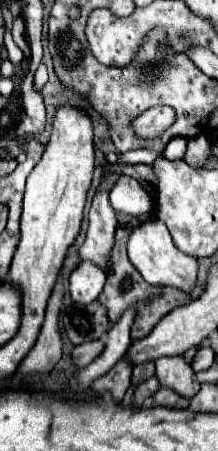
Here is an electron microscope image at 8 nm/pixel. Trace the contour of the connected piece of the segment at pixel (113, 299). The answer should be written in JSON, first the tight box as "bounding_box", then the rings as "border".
{"bounding_box":[98,228,202,340],"border":[[[118,228],[116,230],[116,242],[114,242],[114,248],[112,248],[112,274],[108,274],[106,286],[104,286],[104,290],[102,290],[102,294],[100,294],[98,300],[106,307],[108,317],[113,323],[120,319],[124,310],[128,310],[131,305],[136,304],[136,312],[138,314],[136,314],[134,324],[132,324],[132,338],[134,340],[140,340],[140,338],[144,338],[144,336],[148,336],[152,332],[152,328],[160,322],[160,318],[164,318],[172,308],[182,306],[184,302],[190,302],[192,298],[196,298],[202,288],[196,286],[194,288],[194,294],[182,294],[176,288],[146,284],[144,278],[140,276],[140,272],[132,266],[132,262],[126,256],[128,234],[130,234],[128,228]]]}

